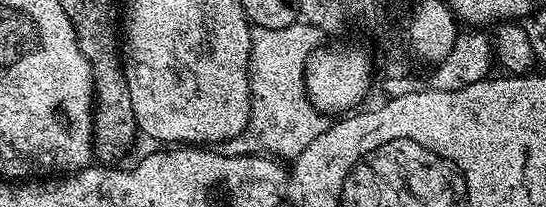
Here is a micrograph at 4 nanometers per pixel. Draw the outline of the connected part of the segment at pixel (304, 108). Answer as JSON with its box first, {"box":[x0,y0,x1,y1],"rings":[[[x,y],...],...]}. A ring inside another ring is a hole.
{"box":[222,22,330,162],"rings":[[[297,22],[285,28],[259,28],[252,33],[252,61],[248,64],[248,77],[252,83],[252,109],[248,125],[244,127],[244,132],[238,134],[233,140],[225,140],[222,151],[226,156],[255,156],[257,154],[267,154],[272,158],[283,158],[292,162],[318,134],[325,132],[330,120],[325,113],[318,111],[310,102],[306,94],[304,85],[304,71],[306,62],[314,49],[321,47],[321,29],[315,24],[305,24]]]}

